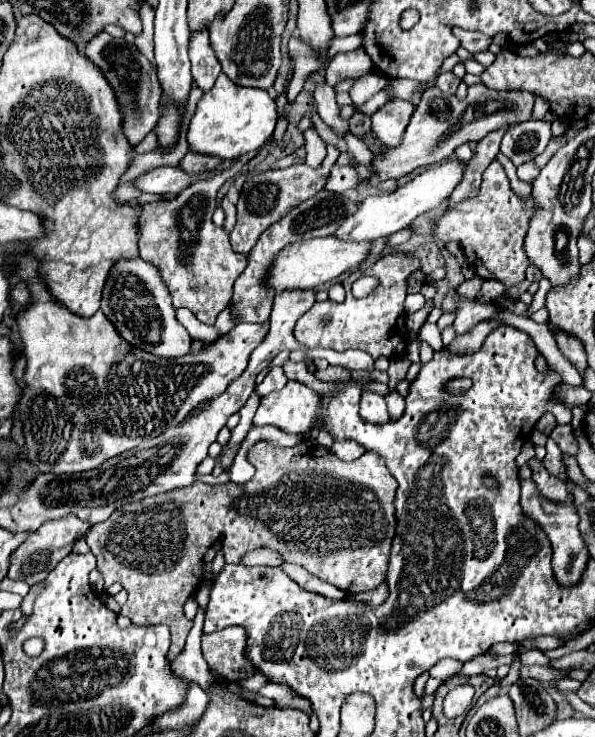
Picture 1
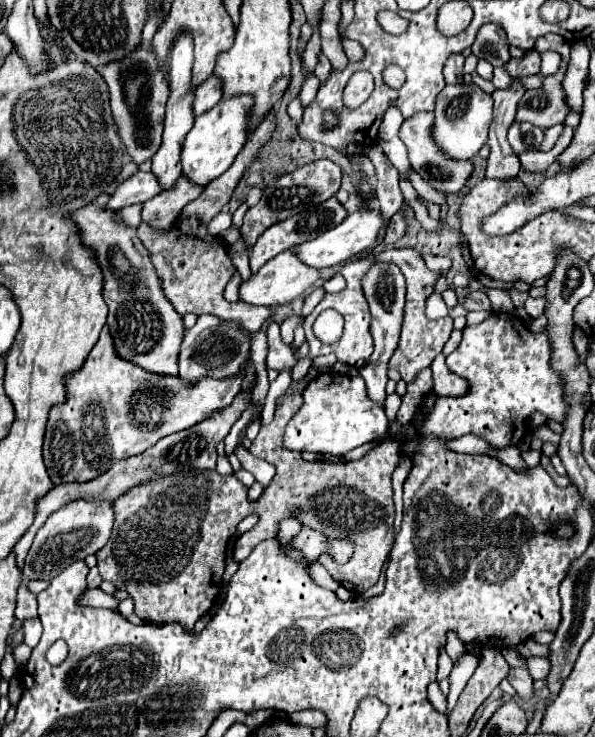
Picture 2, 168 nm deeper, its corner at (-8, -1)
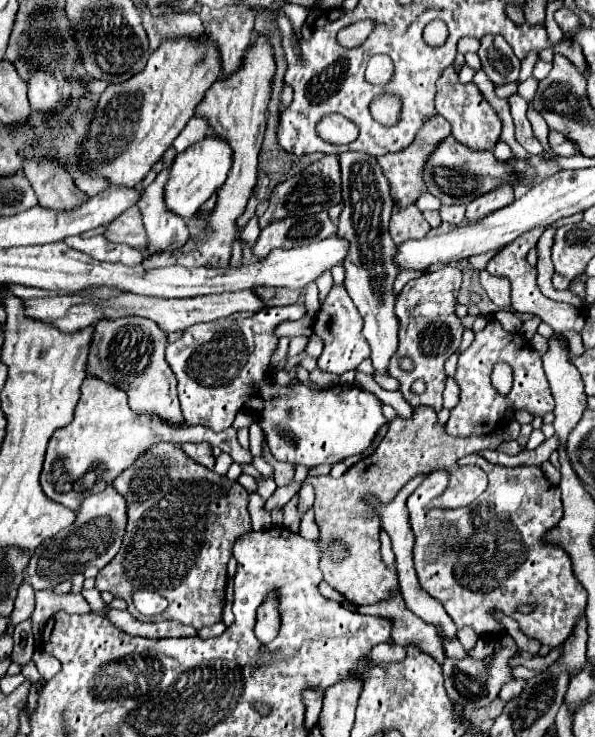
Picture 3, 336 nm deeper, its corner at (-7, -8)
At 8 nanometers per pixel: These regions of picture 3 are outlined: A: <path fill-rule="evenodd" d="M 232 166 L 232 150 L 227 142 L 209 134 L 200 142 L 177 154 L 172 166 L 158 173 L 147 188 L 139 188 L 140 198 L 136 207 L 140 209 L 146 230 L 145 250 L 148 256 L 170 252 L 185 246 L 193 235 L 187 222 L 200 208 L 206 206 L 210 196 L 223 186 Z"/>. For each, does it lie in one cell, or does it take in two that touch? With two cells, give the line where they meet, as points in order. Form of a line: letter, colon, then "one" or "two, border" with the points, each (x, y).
A: two, border (169, 169), (167, 180), (163, 186), (163, 203), (172, 213), (187, 220)

